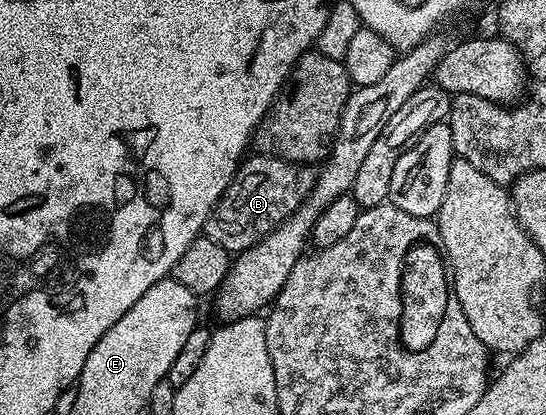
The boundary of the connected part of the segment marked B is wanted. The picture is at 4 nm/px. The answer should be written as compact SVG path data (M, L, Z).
M254 153L242 161L241 169L207 216L204 237L215 240L230 255L251 248L276 226L283 224L304 204L317 182L318 171L312 165L289 162L271 154Z

